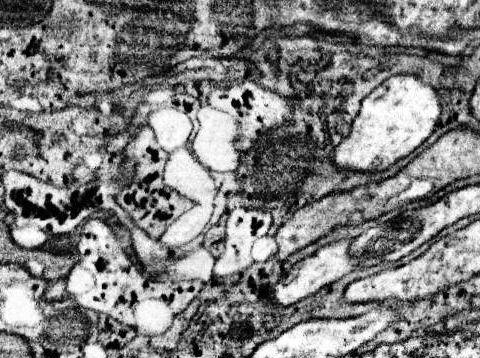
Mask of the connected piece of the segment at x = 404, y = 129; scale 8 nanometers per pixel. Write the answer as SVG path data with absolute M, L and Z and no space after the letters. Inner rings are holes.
M392 76L362 100L348 136L334 150L334 166L352 172L382 172L414 152L438 126L442 114L438 92L418 76Z

